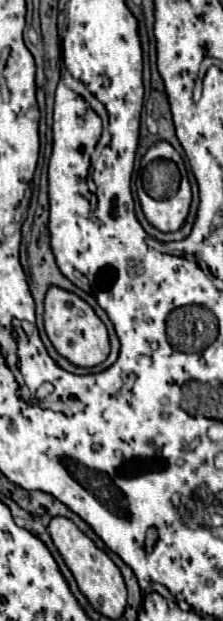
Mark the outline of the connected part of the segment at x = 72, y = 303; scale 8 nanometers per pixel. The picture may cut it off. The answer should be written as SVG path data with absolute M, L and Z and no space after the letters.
M51 287L45 297L45 333L59 355L69 359L77 367L95 367L103 363L109 355L109 335L103 321L97 313L87 305L81 297L63 291L59 287Z

